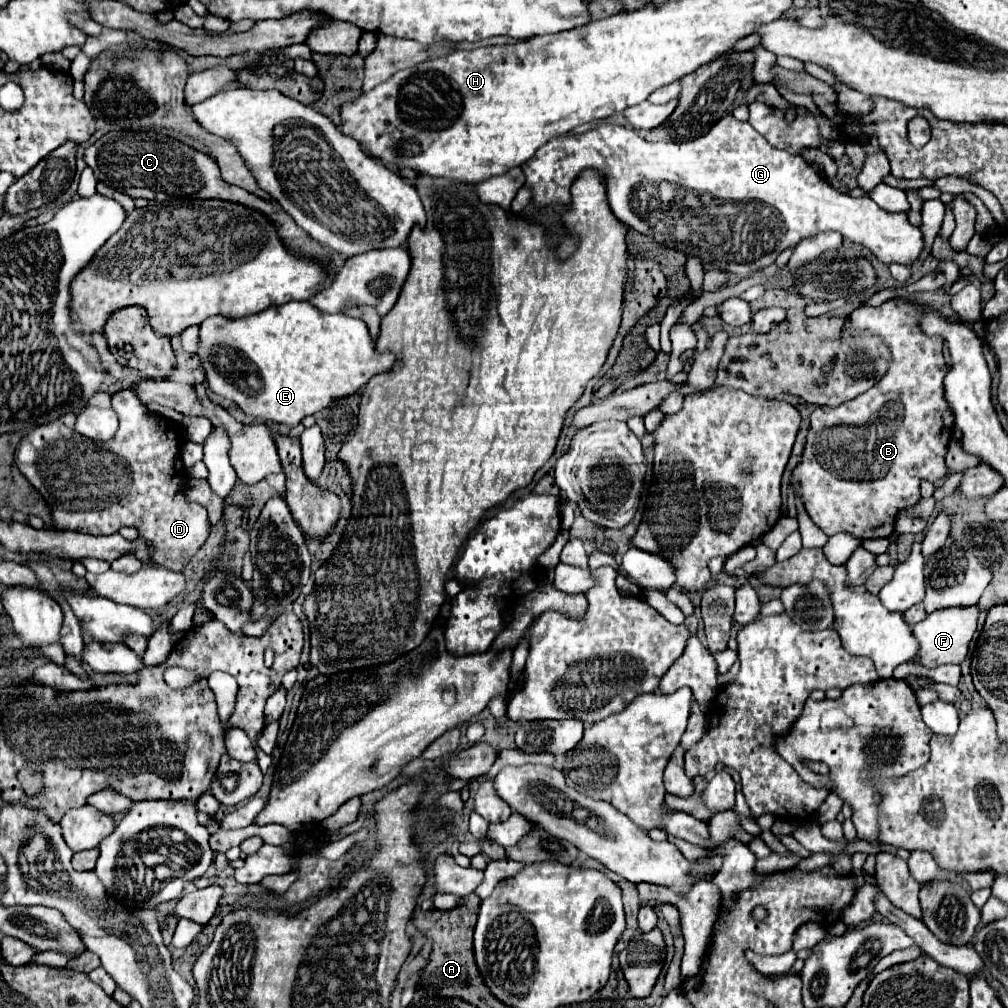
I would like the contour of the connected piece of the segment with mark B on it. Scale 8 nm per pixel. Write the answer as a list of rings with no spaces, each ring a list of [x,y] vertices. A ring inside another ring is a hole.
[[[892,299],[880,307],[870,307],[870,305],[862,305],[858,309],[854,309],[850,313],[850,325],[854,325],[854,331],[874,331],[876,335],[882,337],[882,341],[890,347],[892,351],[892,363],[890,363],[890,369],[888,369],[888,375],[884,375],[872,389],[868,389],[866,393],[858,395],[856,399],[848,401],[848,403],[842,403],[838,407],[816,407],[812,417],[810,417],[810,429],[808,429],[808,441],[806,441],[806,447],[802,451],[802,459],[800,463],[796,465],[796,469],[792,471],[792,483],[798,483],[800,489],[798,489],[798,495],[804,503],[804,509],[806,513],[810,515],[810,519],[826,533],[826,535],[834,535],[834,533],[850,533],[854,537],[862,537],[864,539],[876,539],[876,537],[890,537],[894,533],[894,521],[896,521],[896,513],[906,509],[906,507],[912,507],[920,501],[920,483],[926,479],[930,483],[942,479],[946,473],[948,473],[948,467],[944,463],[944,457],[946,457],[946,451],[948,451],[948,443],[950,443],[950,437],[952,437],[952,429],[954,429],[954,417],[950,413],[950,407],[946,403],[946,397],[944,397],[944,377],[946,377],[946,371],[950,369],[944,361],[944,355],[942,355],[942,345],[944,345],[944,339],[942,337],[928,337],[920,331],[918,327],[918,303],[912,303],[912,301],[904,301],[904,299]],[[846,427],[848,427],[848,451],[844,451],[840,447],[840,441],[838,437],[832,437],[836,431],[844,431],[844,439],[846,439]]]

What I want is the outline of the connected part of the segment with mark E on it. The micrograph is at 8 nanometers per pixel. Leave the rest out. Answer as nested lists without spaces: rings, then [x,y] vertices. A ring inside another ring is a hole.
[[[292,301],[282,307],[270,307],[258,315],[232,321],[220,315],[210,317],[200,325],[200,331],[206,331],[206,363],[210,363],[210,367],[204,367],[204,371],[210,389],[224,399],[238,403],[246,415],[286,423],[290,427],[296,427],[304,417],[326,409],[334,399],[358,393],[374,375],[390,371],[396,361],[394,353],[380,353],[376,349],[364,321],[342,313],[322,313],[308,301]]]

